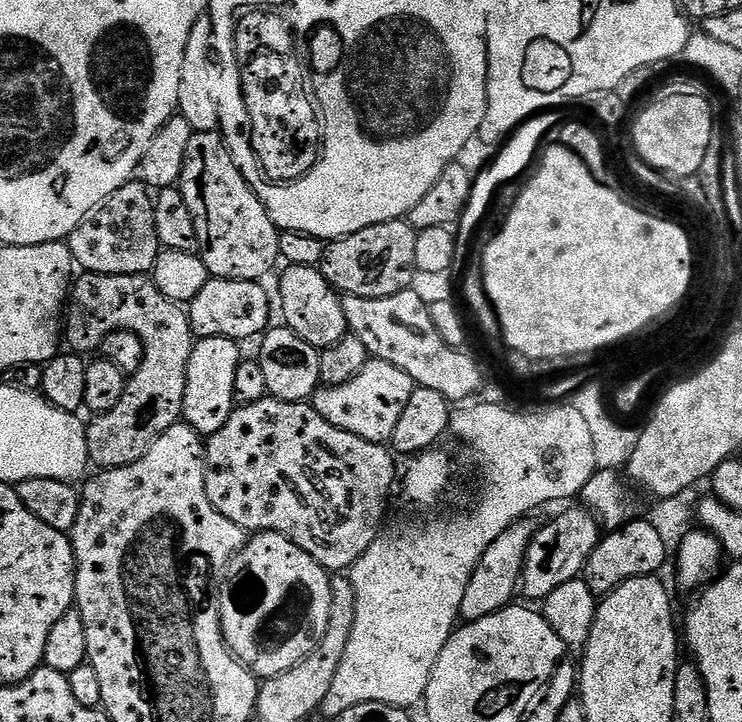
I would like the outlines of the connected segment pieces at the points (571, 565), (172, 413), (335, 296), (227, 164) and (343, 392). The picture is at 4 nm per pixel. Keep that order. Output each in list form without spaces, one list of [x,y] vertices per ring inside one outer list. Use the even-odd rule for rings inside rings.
[[[580,506],[565,508],[568,509],[561,516],[556,516],[549,524],[544,524],[541,528],[539,525],[535,529],[530,546],[526,550],[524,573],[520,576],[518,589],[519,595],[525,596],[525,601],[542,602],[548,597],[550,590],[558,590],[562,582],[577,579],[602,538],[601,525],[592,517],[591,512]]]
[[[96,272],[81,275],[71,285],[70,299],[66,304],[66,328],[72,332],[88,332],[92,324],[96,324],[97,333],[130,330],[138,334],[140,344],[144,348],[144,356],[138,366],[138,374],[127,377],[128,385],[122,394],[122,402],[114,406],[114,410],[101,412],[95,417],[93,424],[87,425],[88,459],[97,469],[121,468],[127,464],[138,462],[170,426],[181,419],[186,394],[186,370],[190,362],[194,337],[188,313],[181,305],[175,304],[170,298],[158,290],[158,286],[147,275],[139,276],[99,276]]]
[[[288,264],[285,269],[285,272],[279,273],[279,278],[282,314],[286,327],[294,334],[298,334],[302,342],[310,342],[310,346],[318,349],[334,346],[334,342],[349,335],[346,314],[342,314],[341,293],[333,288],[319,267]]]
[[[219,131],[192,135],[190,146],[186,146],[186,162],[178,189],[194,220],[200,247],[198,255],[209,277],[260,282],[275,269],[272,267],[276,260],[281,259],[281,229],[270,218],[256,191],[248,185],[247,176],[238,170],[224,139]]]
[[[369,359],[358,378],[350,378],[350,382],[342,386],[317,388],[310,403],[318,410],[318,414],[322,414],[322,418],[326,418],[326,422],[330,422],[330,426],[338,426],[338,430],[346,430],[366,442],[387,445],[394,434],[398,417],[402,415],[402,409],[417,386],[406,370],[390,366],[390,362]]]

